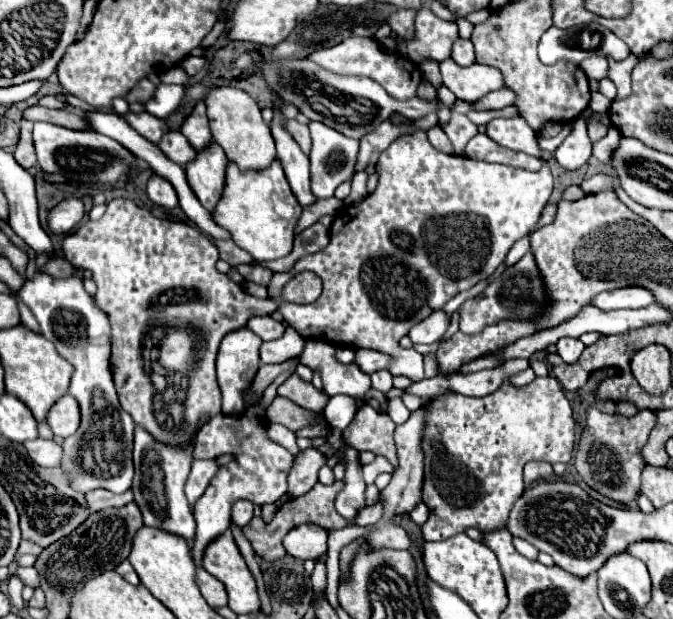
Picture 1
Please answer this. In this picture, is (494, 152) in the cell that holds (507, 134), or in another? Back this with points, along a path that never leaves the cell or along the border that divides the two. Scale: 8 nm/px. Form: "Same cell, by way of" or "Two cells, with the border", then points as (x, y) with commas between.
Two cells, with the border (487, 133), (492, 140), (495, 140), (497, 144), (505, 148), (510, 148), (515, 150), (515, 152), (540, 156)

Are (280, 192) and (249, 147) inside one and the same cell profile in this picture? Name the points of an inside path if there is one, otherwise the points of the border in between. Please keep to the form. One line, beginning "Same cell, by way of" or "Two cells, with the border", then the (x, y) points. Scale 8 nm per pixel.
Two cells, with the border (229, 162), (236, 164), (242, 172), (249, 172), (265, 170), (277, 159)

